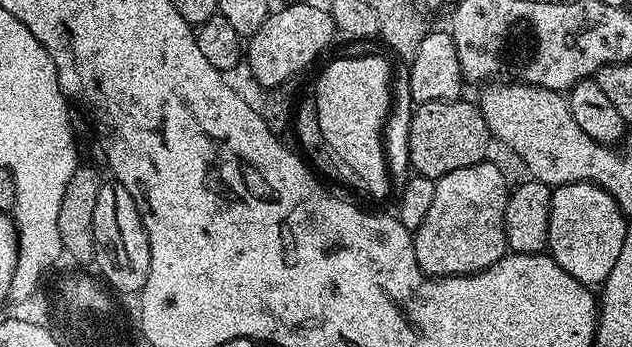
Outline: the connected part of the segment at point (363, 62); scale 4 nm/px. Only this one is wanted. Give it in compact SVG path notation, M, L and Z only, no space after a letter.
M343 57L340 61L331 61L323 69L323 74L319 77L319 82L315 85L315 94L313 100L317 107L317 123L321 123L321 135L325 139L327 146L331 148L332 153L339 157L345 163L345 167L349 167L349 171L353 171L355 181L363 184L363 189L371 197L383 197L386 193L392 192L391 176L387 173L387 153L383 150L383 126L387 124L387 115L391 111L391 82L393 80L393 69L383 57Z

